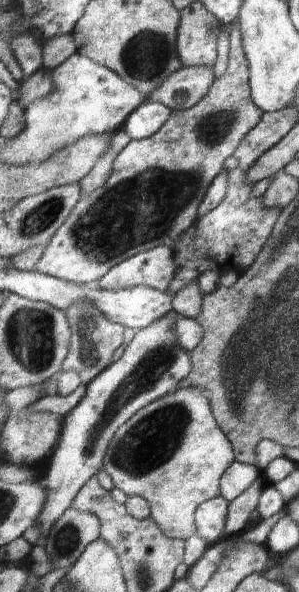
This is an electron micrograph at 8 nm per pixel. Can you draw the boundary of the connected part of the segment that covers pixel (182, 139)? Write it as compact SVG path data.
M238 20L229 29L229 44L226 71L222 77L215 79L202 101L189 110L171 111L168 121L154 135L142 140L130 140L116 155L107 182L92 191L92 195L83 195L71 217L52 238L38 265L40 273L74 283L94 285L92 281L102 280L108 270L133 255L156 246L174 250L174 243L178 243L194 225L198 207L210 183L224 167L224 161L235 153L243 139L262 121L264 111L251 97L250 64L243 50L243 32L240 31Z

